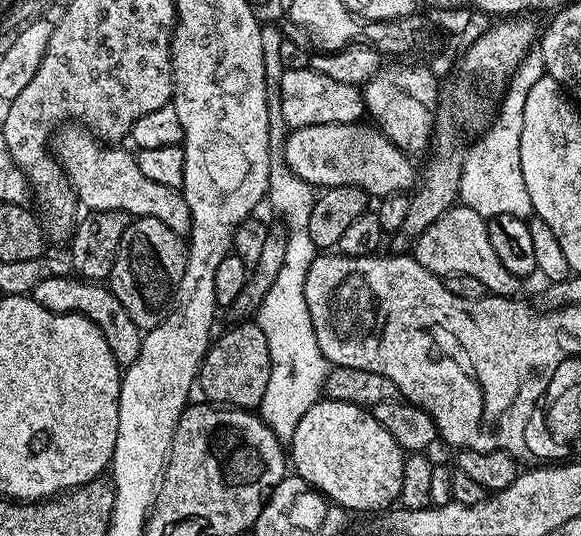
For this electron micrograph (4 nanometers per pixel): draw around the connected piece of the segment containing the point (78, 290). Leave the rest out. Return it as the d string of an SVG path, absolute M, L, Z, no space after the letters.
M72 274L46 278L34 288L32 299L53 312L80 312L87 316L100 330L100 334L104 334L108 346L112 346L112 354L119 366L128 366L140 358L143 329L138 328L132 318L128 318L128 310L120 306L120 298L116 298L114 291L105 283L84 280Z

